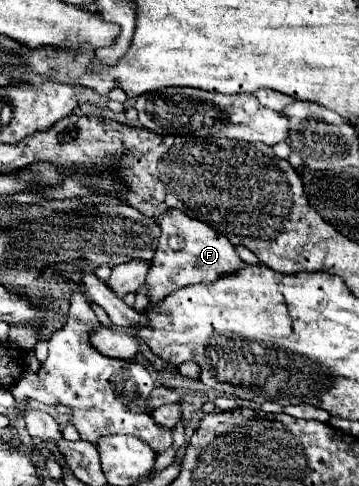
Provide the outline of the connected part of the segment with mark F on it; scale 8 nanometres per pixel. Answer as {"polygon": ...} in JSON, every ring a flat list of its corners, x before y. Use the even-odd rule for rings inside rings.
{"polygon":[[177,208,167,210,157,218,157,224,161,228,159,236,159,248,153,256,153,266,149,270,149,276,145,280,145,286,149,290,149,300,159,300,171,290,183,288,185,284,197,284,197,282,209,282,225,272,235,272,239,266,245,266,245,262,237,256,233,244,207,224,201,224,199,220,189,218,185,212,179,212],[169,236,181,236,185,240,183,250,173,250,167,240]]}

